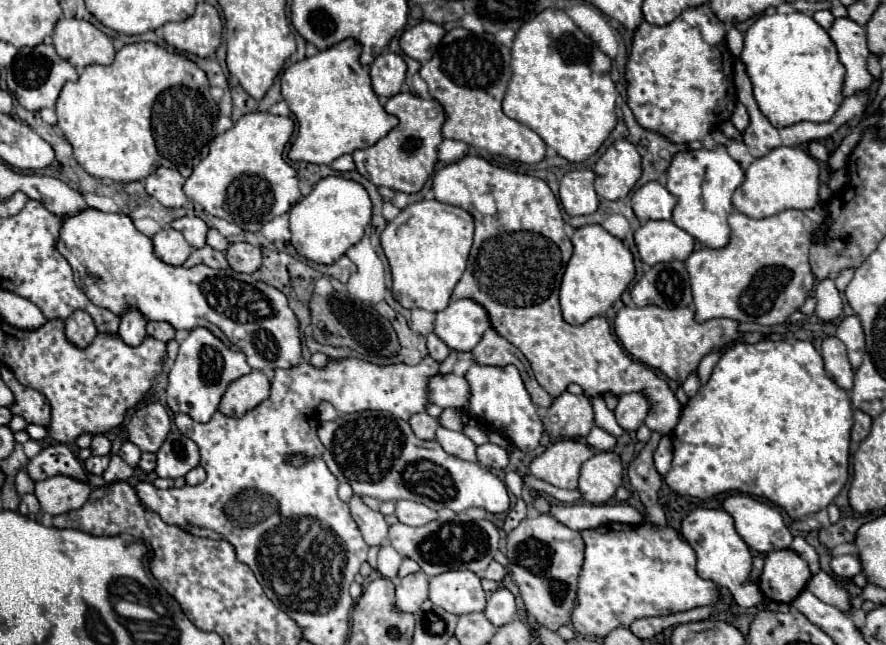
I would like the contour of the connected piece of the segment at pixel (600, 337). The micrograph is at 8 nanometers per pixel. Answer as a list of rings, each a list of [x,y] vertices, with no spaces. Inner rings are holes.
[[[466,155],[464,159],[450,163],[450,165],[442,167],[440,171],[436,171],[432,189],[434,189],[434,195],[438,201],[466,209],[474,217],[474,223],[476,223],[474,245],[472,245],[472,251],[468,257],[468,267],[466,267],[462,279],[458,281],[458,285],[454,287],[452,299],[468,297],[468,299],[478,301],[488,311],[492,327],[524,353],[524,357],[532,365],[536,381],[554,399],[560,397],[570,383],[578,383],[588,397],[604,395],[608,391],[614,395],[638,391],[652,405],[652,409],[648,411],[646,425],[652,431],[670,435],[672,427],[676,427],[676,423],[680,419],[682,405],[678,403],[678,399],[674,397],[674,393],[670,391],[666,381],[656,377],[654,371],[648,369],[644,363],[634,361],[620,347],[620,343],[612,335],[612,329],[610,329],[610,323],[606,321],[606,317],[592,317],[584,325],[570,325],[562,317],[558,293],[560,293],[562,275],[568,265],[568,259],[572,257],[574,245],[564,233],[562,211],[560,211],[558,201],[556,201],[554,193],[550,191],[548,183],[538,177],[532,177],[532,175],[514,173],[514,171],[496,167],[482,157]]]

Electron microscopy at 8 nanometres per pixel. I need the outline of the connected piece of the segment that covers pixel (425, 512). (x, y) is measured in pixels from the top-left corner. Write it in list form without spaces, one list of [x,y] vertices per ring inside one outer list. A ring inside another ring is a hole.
[[[398,501],[396,515],[398,515],[398,521],[404,525],[424,525],[438,517],[434,509],[424,507],[422,503],[416,503],[416,501]]]

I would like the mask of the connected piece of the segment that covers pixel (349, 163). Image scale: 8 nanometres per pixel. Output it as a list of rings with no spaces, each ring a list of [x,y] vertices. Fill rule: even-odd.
[[[342,155],[342,157],[338,157],[330,167],[336,169],[336,171],[352,171],[352,169],[356,169],[352,155]]]

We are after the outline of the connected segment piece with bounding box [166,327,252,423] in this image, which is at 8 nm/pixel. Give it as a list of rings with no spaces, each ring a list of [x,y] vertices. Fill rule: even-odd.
[[[196,327],[190,335],[180,343],[178,357],[168,373],[168,387],[166,387],[166,405],[174,413],[188,413],[192,419],[206,423],[218,409],[218,403],[234,379],[250,373],[252,367],[246,361],[242,351],[236,351],[222,343],[212,331],[206,327]]]

